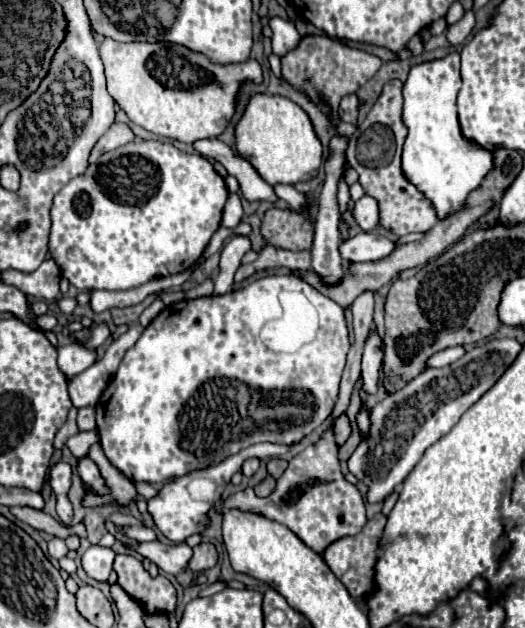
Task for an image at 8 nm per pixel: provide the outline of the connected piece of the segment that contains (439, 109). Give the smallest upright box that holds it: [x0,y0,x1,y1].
[402,53,492,217]

